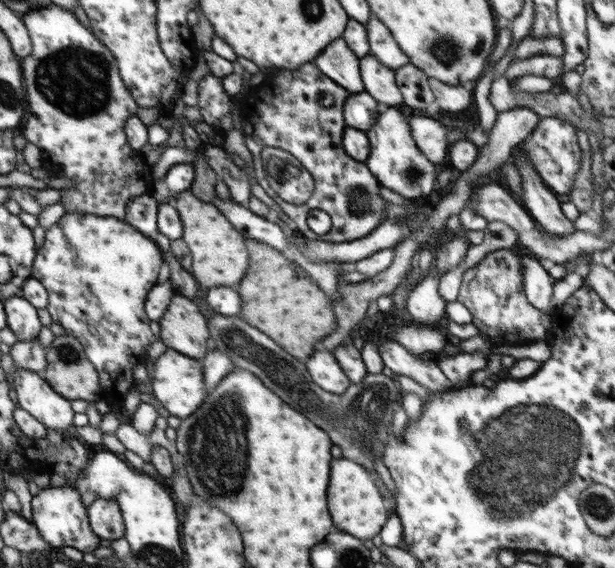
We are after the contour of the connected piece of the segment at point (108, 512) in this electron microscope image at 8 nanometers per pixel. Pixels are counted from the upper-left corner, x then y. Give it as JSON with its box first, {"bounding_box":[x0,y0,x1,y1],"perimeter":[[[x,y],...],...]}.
{"bounding_box":[88,498,126,539],"perimeter":[[[96,498],[88,506],[91,527],[100,539],[120,539],[126,533],[120,505],[114,499]]]}

